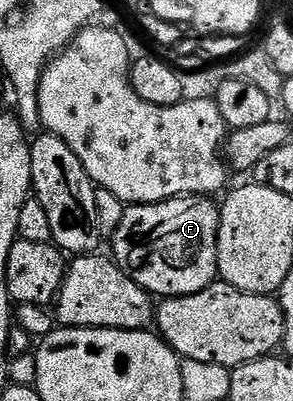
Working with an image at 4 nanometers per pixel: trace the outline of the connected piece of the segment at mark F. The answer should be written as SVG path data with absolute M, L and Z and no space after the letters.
M183 195L162 203L143 203L125 208L123 220L115 229L112 258L119 269L136 285L154 297L177 297L200 293L219 278L218 274L218 221L220 207L213 198L204 195Z

